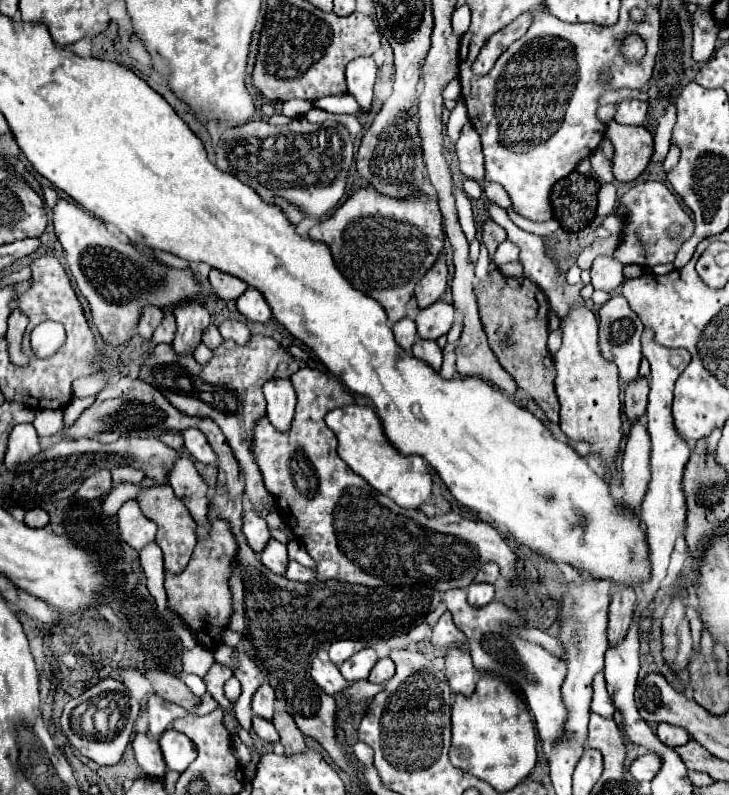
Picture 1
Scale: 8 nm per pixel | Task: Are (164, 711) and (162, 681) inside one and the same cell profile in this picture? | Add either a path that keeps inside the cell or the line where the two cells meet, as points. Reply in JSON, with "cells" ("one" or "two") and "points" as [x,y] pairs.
{"cells":"two","points":[[154,693],[158,697],[164,698],[166,701],[171,701],[175,704],[178,704],[179,706],[184,706],[191,714]]}

